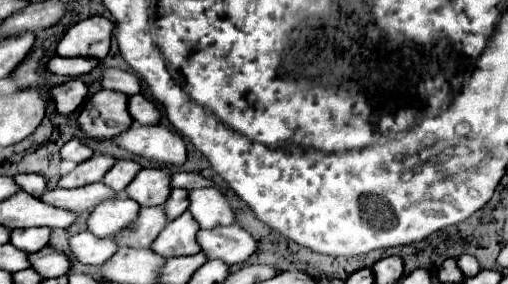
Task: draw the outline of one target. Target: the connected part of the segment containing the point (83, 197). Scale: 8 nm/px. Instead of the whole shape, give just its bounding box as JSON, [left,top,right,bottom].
[43,182,115,214]

